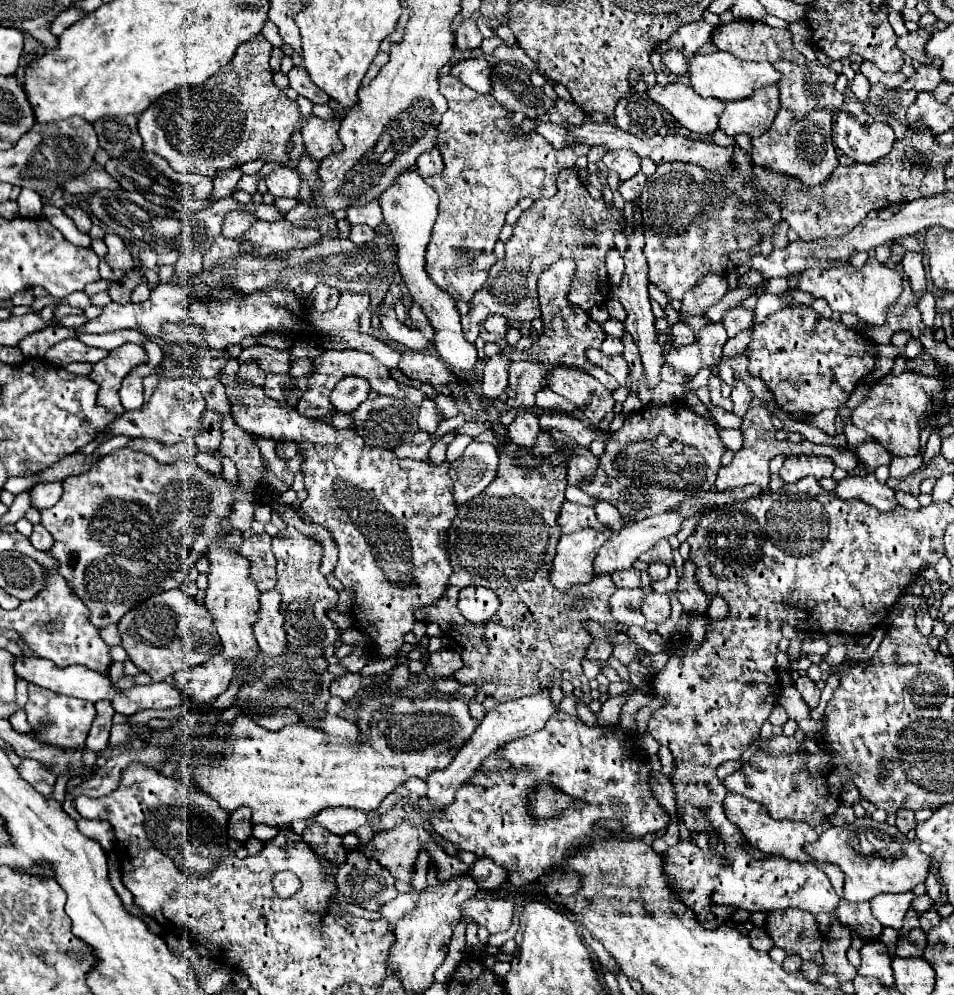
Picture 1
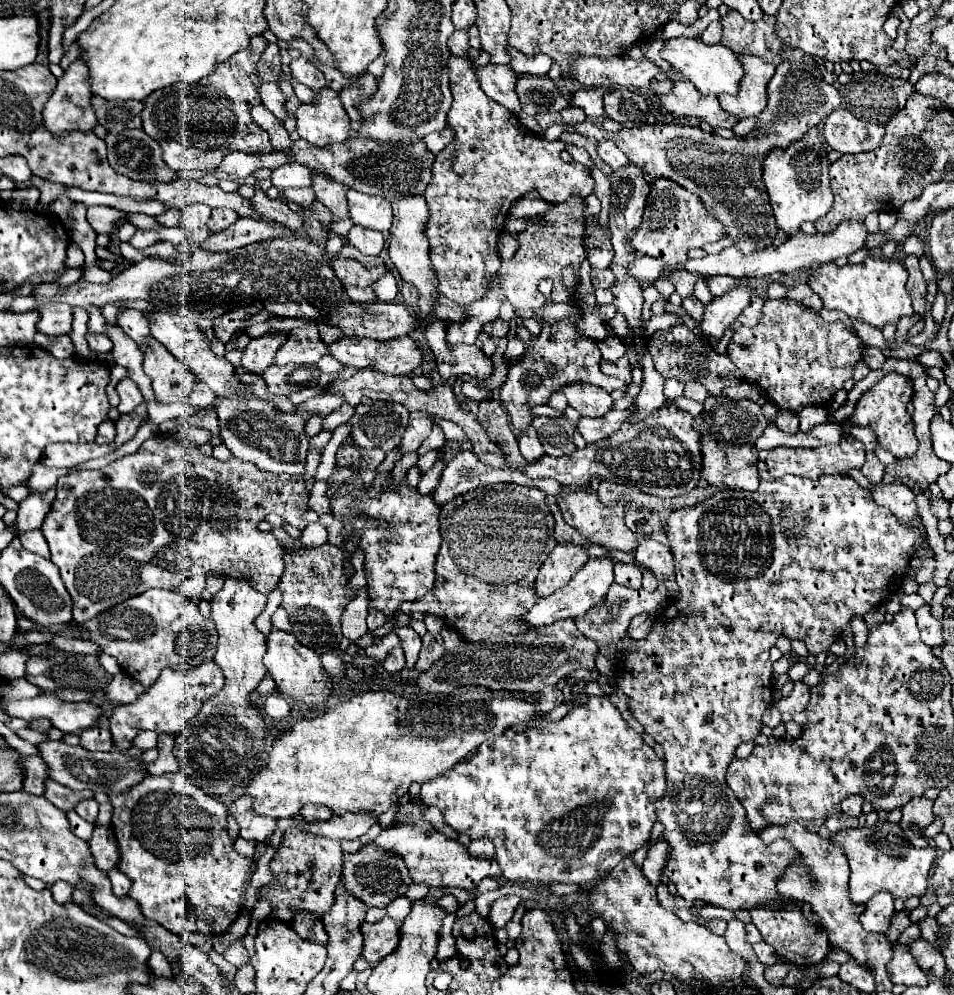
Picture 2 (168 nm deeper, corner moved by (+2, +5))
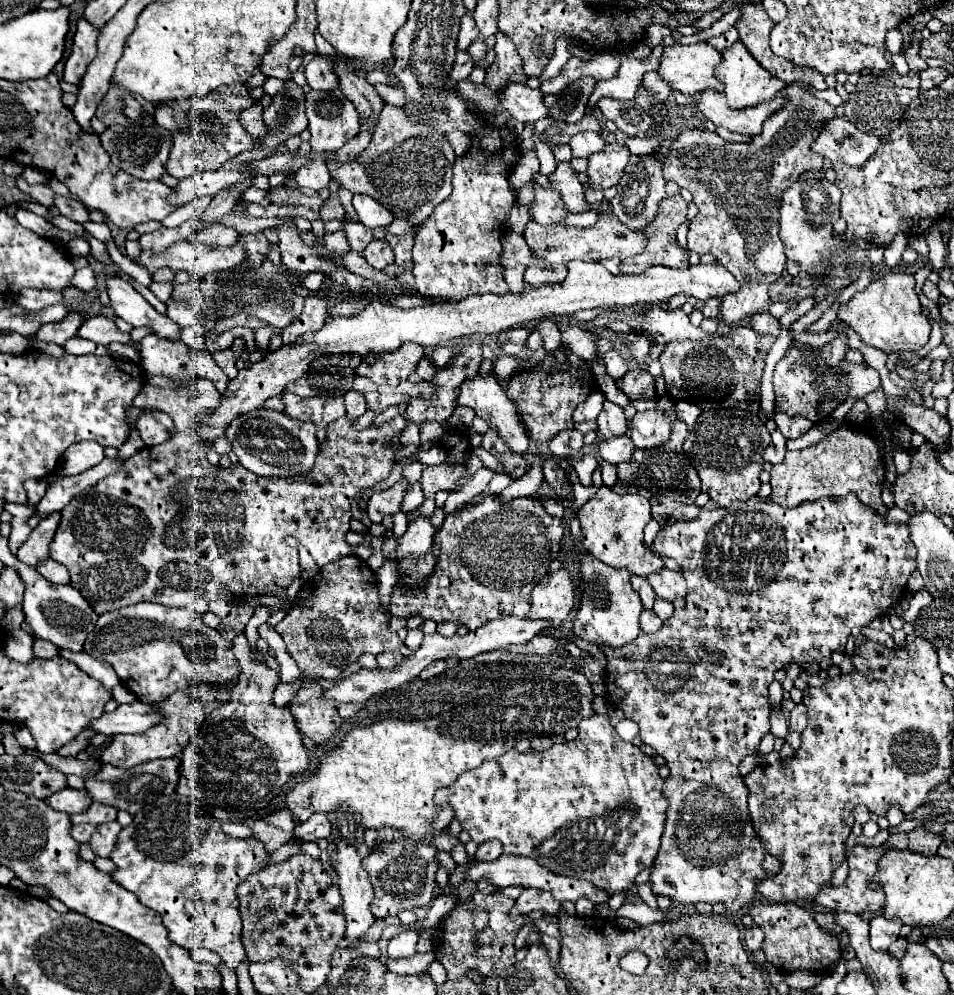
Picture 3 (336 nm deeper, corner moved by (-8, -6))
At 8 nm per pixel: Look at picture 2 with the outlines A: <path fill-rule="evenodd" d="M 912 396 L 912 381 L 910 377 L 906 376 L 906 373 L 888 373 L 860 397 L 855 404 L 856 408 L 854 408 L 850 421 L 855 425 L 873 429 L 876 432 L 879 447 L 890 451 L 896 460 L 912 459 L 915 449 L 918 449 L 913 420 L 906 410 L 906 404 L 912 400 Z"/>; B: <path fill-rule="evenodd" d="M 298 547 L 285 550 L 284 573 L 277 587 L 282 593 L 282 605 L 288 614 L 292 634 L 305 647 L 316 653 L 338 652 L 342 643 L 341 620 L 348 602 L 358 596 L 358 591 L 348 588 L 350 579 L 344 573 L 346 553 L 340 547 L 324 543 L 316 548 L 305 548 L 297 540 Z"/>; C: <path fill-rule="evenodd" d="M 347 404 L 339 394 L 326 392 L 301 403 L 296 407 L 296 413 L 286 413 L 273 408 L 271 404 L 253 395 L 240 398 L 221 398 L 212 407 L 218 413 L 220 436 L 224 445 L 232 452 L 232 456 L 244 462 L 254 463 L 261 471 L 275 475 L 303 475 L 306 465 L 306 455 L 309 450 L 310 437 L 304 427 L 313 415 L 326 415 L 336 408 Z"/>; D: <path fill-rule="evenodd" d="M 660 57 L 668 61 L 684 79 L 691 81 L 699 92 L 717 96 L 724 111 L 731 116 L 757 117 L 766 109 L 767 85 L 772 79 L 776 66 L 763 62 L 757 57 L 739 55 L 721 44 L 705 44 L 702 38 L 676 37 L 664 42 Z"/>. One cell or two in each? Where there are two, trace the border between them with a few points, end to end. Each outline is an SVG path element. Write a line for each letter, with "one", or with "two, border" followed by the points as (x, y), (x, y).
A: one
B: one
C: one
D: two, border (739, 55), (743, 75), (737, 91), (717, 96)

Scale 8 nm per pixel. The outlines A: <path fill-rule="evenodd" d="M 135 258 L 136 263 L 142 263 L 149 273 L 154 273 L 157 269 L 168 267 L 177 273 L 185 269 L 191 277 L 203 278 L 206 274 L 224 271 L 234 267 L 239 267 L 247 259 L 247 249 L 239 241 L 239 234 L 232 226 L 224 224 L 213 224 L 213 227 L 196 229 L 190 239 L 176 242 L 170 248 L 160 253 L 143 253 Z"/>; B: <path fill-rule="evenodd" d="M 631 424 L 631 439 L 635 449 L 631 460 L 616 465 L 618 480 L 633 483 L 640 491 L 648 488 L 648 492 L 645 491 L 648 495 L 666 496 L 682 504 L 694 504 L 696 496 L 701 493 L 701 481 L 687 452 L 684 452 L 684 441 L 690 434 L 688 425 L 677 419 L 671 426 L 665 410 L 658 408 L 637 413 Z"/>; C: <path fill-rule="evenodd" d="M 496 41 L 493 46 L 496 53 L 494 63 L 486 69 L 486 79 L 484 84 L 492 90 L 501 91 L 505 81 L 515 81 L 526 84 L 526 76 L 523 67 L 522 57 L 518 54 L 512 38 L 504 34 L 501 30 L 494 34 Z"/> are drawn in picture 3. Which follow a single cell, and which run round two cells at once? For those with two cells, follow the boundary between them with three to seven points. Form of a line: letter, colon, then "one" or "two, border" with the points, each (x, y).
A: two, border (189, 239), (212, 245), (228, 245), (236, 240), (238, 241)
B: two, border (671, 426), (666, 440), (652, 447), (635, 448)
C: one

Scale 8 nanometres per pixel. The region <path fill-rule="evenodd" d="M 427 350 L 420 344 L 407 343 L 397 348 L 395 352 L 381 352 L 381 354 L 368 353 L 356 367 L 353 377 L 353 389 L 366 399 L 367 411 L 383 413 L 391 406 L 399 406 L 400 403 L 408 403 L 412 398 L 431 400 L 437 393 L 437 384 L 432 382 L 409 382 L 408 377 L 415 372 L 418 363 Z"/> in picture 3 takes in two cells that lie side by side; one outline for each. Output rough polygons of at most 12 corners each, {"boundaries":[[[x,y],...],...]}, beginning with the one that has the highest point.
{"boundaries":[[[407,343],[395,352],[368,353],[355,374],[398,386],[427,350]],[[355,374],[353,389],[366,399],[367,411],[383,413],[412,398],[431,400],[432,382],[398,386],[373,384]]]}

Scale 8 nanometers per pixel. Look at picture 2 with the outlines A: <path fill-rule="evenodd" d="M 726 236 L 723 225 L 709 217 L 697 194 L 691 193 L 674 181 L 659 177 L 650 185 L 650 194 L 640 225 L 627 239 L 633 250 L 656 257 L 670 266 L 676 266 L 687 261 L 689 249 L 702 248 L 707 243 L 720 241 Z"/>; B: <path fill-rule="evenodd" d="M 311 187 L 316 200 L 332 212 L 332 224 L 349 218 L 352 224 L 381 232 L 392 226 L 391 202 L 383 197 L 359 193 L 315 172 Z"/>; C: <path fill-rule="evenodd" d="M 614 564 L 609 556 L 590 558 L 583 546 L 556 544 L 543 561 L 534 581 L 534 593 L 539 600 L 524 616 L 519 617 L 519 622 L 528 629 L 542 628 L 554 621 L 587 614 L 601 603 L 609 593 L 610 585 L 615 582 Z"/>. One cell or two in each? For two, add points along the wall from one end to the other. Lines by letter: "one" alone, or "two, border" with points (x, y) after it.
A: one
B: two, border (348, 188), (346, 192), (346, 209), (349, 217)
C: two, border (590, 558), (566, 584), (547, 596), (539, 598)

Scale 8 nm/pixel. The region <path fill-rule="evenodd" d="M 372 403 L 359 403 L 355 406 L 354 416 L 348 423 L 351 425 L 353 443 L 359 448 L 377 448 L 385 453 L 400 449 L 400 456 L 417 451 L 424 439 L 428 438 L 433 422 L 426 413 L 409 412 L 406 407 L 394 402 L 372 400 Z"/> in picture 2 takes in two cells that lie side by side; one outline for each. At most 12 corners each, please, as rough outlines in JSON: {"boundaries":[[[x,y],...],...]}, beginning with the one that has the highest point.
{"boundaries":[[[394,402],[355,406],[353,443],[385,453],[398,447],[409,411]],[[409,412],[408,426],[398,445],[400,456],[417,451],[430,435],[426,413]]]}

